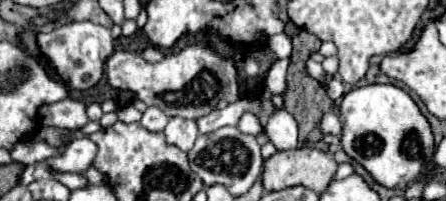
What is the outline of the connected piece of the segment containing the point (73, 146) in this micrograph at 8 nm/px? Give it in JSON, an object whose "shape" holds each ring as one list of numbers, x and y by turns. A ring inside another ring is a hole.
{"shape":[[79,137,73,139,67,149,63,151,61,157,47,159,45,165,53,167,57,171,73,171,73,173,83,173,95,159,97,155,97,145,89,137]]}

